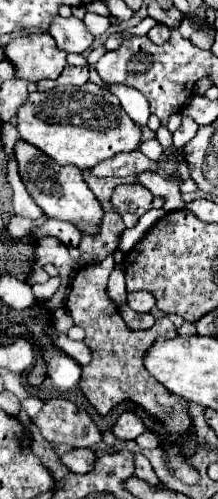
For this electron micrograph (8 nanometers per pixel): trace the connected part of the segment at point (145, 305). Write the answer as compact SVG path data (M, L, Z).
M141 290L141 292L131 292L131 294L127 296L127 304L129 304L129 308L135 310L135 312L149 312L149 310L155 306L155 296L153 296L151 292L145 292L145 290Z

